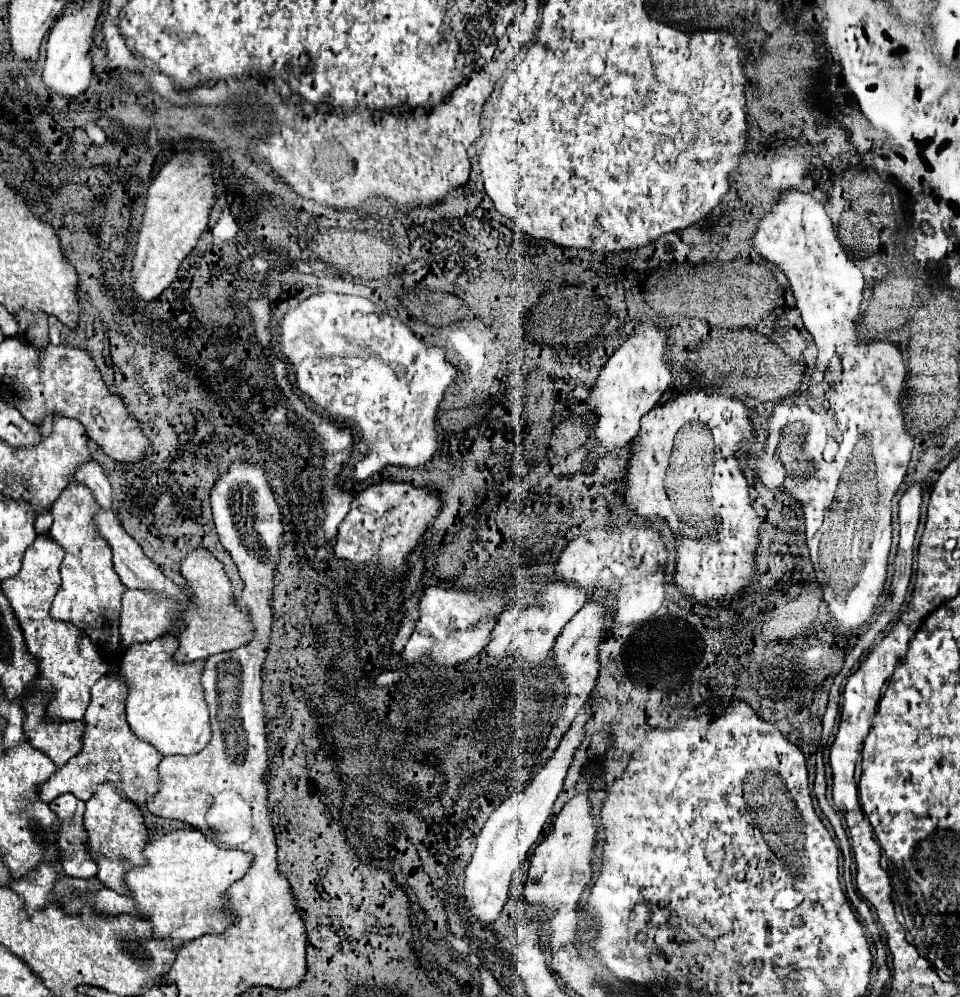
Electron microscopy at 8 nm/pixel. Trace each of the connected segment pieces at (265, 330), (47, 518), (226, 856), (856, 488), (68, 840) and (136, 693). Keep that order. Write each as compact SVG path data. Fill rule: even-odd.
M261 298L261 300L251 300L249 304L245 304L249 308L249 312L255 318L255 332L257 338L261 340L261 344L268 348L271 341L271 322L273 322L273 304L269 298Z
M47 508L47 510L39 514L37 520L35 520L35 530L37 530L37 534L47 532L47 530L51 528L51 522L53 522L53 516L51 516L51 510Z
M187 828L153 840L145 848L145 858L145 866L133 868L125 874L125 882L135 898L103 888L87 896L67 896L63 908L77 914L83 908L83 900L87 900L93 910L101 914L147 914L153 924L153 934L157 938L173 938L175 942L187 942L203 934L223 932L223 928L235 922L235 916L227 908L227 890L233 882L245 876L247 868L251 868L249 852L223 848L209 840L201 830Z
M789 190L781 196L781 200L773 206L773 210L765 216L767 218L767 260L773 262L779 270L785 272L785 276L789 278L791 282L791 290L795 294L795 300L797 300L797 308L801 312L801 318L805 322L805 328L813 334L815 342L817 342L817 348L819 348L819 356L817 356L817 366L813 370L813 380L807 388L807 392L799 396L799 406L795 406L795 396L779 402L775 406L775 412L769 420L769 436L767 436L767 444L765 444L765 454L763 454L763 460L757 460L753 462L753 466L759 470L759 480L771 488L771 490L777 490L777 488L783 488L787 492L791 492L795 496L795 500L801 502L803 506L803 512L805 512L805 526L807 526L807 546L809 546L809 552L811 552L811 562L815 566L815 572L817 572L817 580L823 584L823 598L839 626L841 632L855 632L857 628L863 628L871 622L873 614L875 614L875 604L883 592L883 584L885 584L885 576L887 576L887 558L889 558L889 548L891 548L891 500L895 496L895 492L899 490L901 482L903 482L903 476L907 472L907 466L909 466L909 460L911 460L911 450L913 450L913 436L911 432L907 430L905 426L905 418L903 418L903 408L901 408L901 396L903 392L907 390L907 384L905 384L905 362L903 362L903 356L901 356L901 348L895 344L895 342L889 342L889 340L865 340L859 330L857 330L857 316L859 316L859 306L863 302L863 290L865 290L865 280L863 280L863 274L861 270L847 258L845 254L845 248L841 246L835 230L833 230L833 224L823 208L823 204L819 200L815 200L813 196L809 194L803 194L803 192L797 192L797 190ZM789 424L803 424L805 426L805 438L803 438L803 444L801 444L801 454L807 458L807 462L811 462L811 466L807 466L807 470L801 474L801 476L791 476L785 466L775 458L775 450L779 446L779 440L783 436L783 428L789 426Z
M63 794L49 806L63 824L61 832L57 832L59 834L57 846L63 858L65 874L75 878L97 876L97 864L85 848L87 846L87 830L83 828L85 802L81 802L73 794Z
M171 630L161 640L131 646L121 660L121 676L129 682L127 722L137 738L155 746L163 756L195 754L211 740L209 708L201 686L203 660L179 664L173 660L179 640Z

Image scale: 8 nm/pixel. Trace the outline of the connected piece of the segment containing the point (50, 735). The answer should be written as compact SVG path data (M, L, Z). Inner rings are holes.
M31 696L23 708L27 708L27 720L23 720L23 732L27 740L33 748L45 752L57 768L63 768L63 764L81 752L85 732L83 720L47 720L43 716L43 704L39 704L39 696Z

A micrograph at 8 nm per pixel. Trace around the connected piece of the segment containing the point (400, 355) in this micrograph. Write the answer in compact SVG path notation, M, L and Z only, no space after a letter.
M317 294L291 308L281 320L281 352L295 368L297 386L333 420L355 424L359 438L367 444L367 456L355 464L353 480L367 480L385 466L421 466L437 450L435 416L437 406L449 384L455 382L457 370L445 360L443 348L425 346L407 324L383 314L371 300L345 294Z

